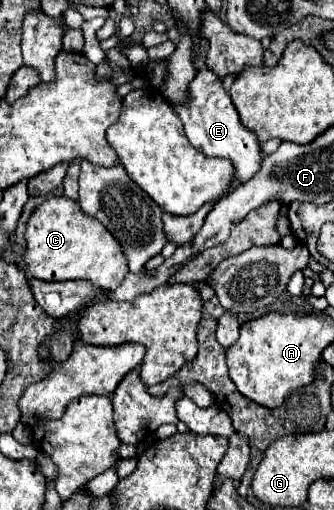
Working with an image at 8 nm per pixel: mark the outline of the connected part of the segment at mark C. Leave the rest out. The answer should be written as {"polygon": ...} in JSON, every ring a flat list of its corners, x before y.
{"polygon":[[52,197,32,213,26,229,24,265,28,277,42,281,86,279,106,291,114,291,130,271,114,235,98,219,84,215,80,205,68,197]]}

